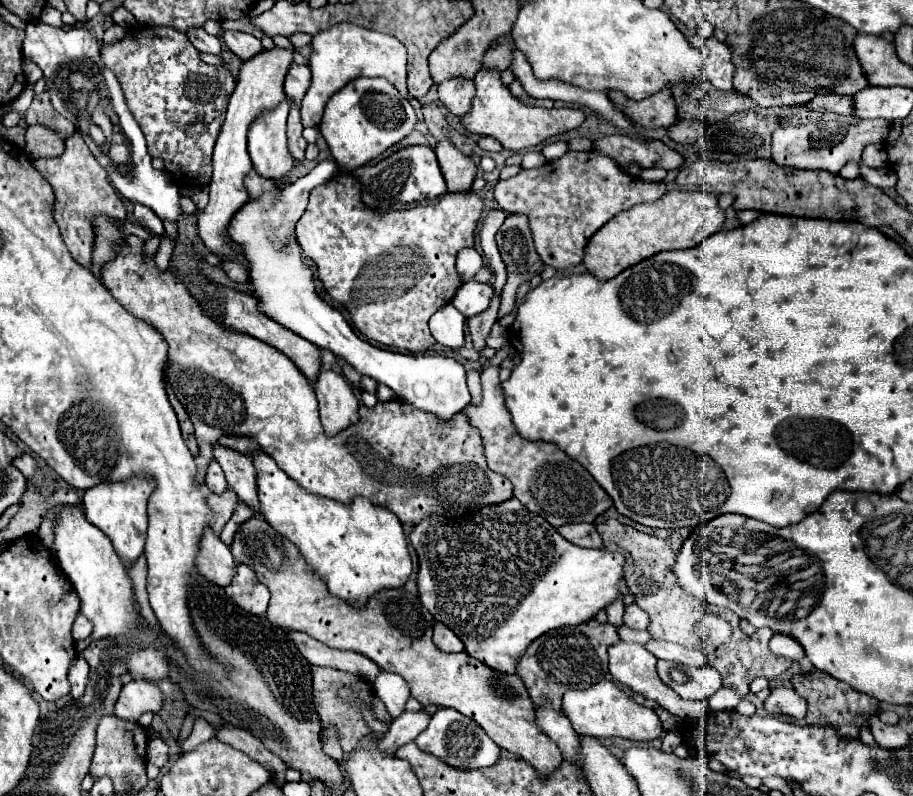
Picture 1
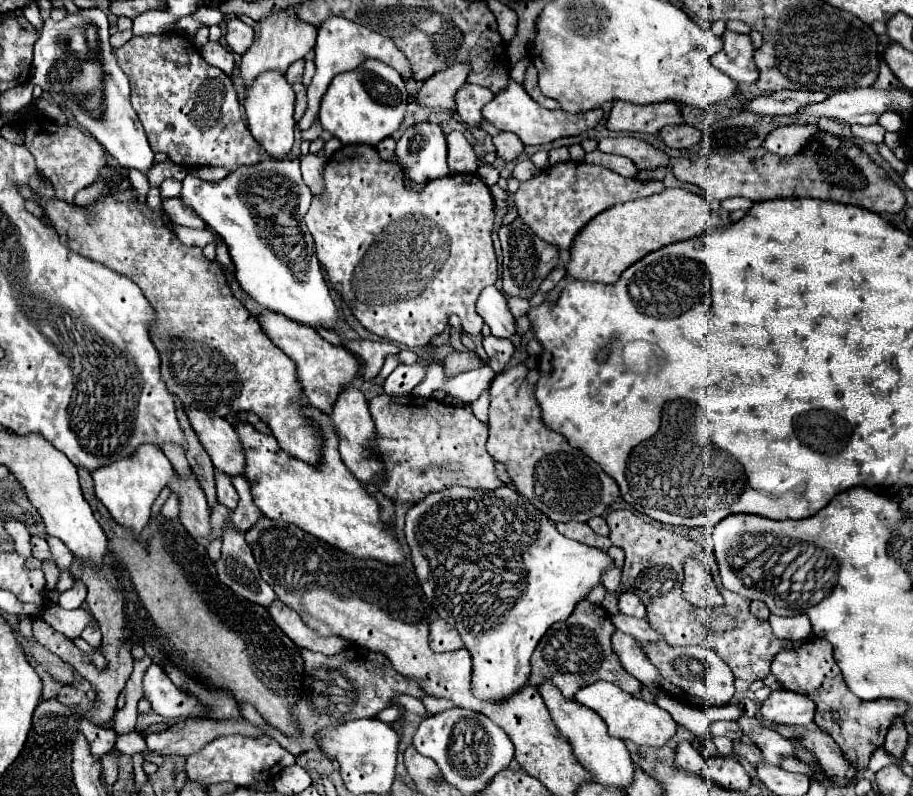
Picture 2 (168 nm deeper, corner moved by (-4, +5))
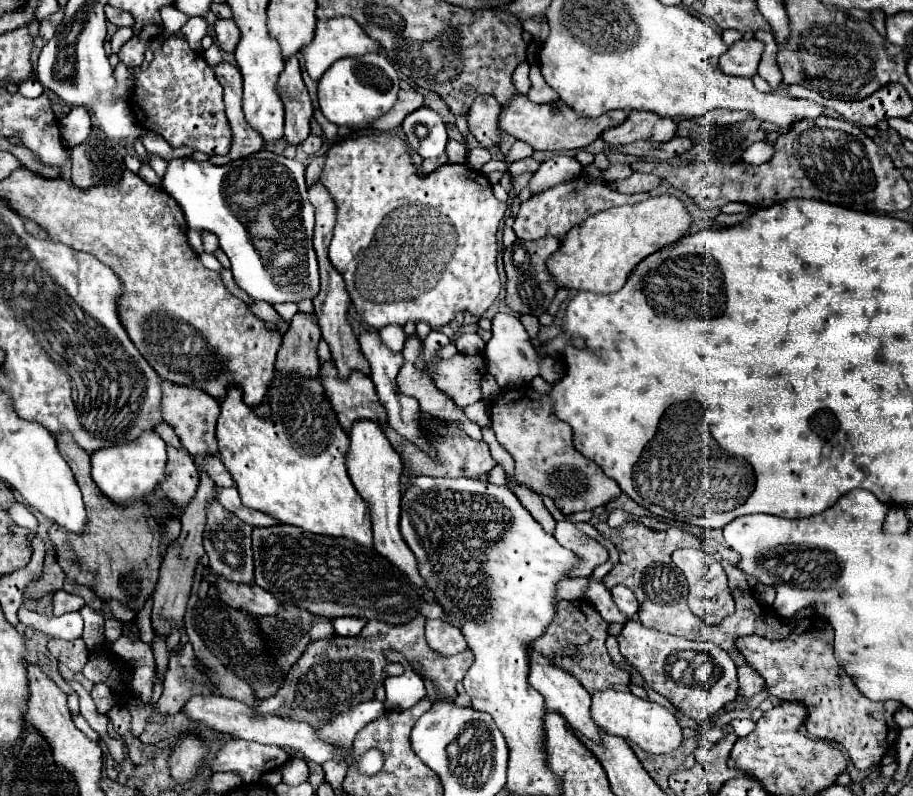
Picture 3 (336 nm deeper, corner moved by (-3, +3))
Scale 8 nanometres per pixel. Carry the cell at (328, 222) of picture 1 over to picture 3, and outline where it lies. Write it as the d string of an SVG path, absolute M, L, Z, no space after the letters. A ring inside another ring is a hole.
M367 133L367 135L359 135L337 141L329 151L327 151L327 159L325 159L325 167L321 171L321 185L331 193L335 207L337 207L337 225L335 225L335 233L329 245L329 259L333 263L333 267L341 273L343 271L343 279L347 283L347 291L351 295L353 307L357 309L357 313L363 317L363 321L367 321L367 325L375 331L383 329L389 323L397 323L397 325L405 325L407 321L429 321L431 329L441 329L443 325L447 325L449 321L455 319L457 313L467 311L481 317L497 299L499 291L501 291L501 279L497 273L497 227L499 221L505 217L507 213L507 203L501 203L495 199L493 191L491 191L491 183L487 181L487 177L481 171L473 171L467 165L443 165L437 171L421 177L417 173L417 167L411 161L411 153L405 145L405 141L395 135L395 133Z

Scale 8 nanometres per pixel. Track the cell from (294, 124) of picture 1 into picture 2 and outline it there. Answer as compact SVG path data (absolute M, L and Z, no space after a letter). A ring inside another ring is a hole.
M300 155L300 167L302 167L302 177L304 183L312 189L312 193L322 191L322 171L324 171L326 159L322 155Z

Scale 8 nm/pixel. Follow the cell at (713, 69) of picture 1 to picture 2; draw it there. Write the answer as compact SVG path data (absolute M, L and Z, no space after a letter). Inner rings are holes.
M726 29L722 41L724 47L712 57L712 63L738 85L752 85L758 79L758 69L752 59L754 47L750 37Z

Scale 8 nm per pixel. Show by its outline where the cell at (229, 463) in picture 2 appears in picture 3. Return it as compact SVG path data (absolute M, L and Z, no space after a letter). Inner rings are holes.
M161 381L161 391L163 391L163 399L161 399L163 419L175 429L175 433L179 435L183 447L191 455L217 453L215 423L217 423L219 403L201 389L193 389L189 385L175 385L171 381Z

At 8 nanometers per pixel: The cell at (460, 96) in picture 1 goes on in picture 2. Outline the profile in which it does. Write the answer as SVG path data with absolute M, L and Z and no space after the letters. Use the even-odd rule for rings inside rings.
M464 83L456 91L456 113L472 127L478 127L482 121L480 109L494 97L490 89L484 89L474 83Z

